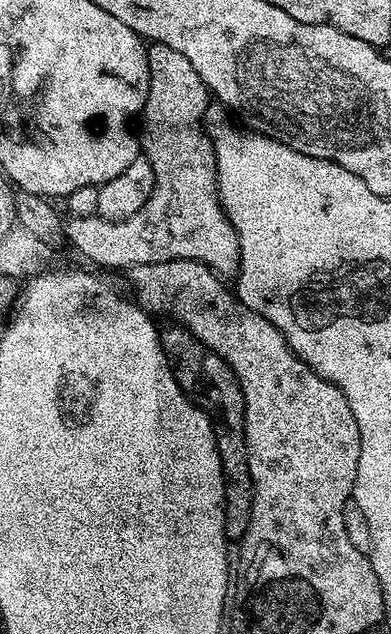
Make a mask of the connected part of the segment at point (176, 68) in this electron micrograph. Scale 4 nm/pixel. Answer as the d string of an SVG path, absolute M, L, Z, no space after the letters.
M149 43L147 49L150 90L142 113L142 155L154 166L154 190L138 214L130 214L130 218L122 222L110 222L98 215L72 216L70 222L64 224L64 235L67 243L72 243L89 260L89 265L100 270L127 270L139 264L193 260L213 268L219 276L231 277L240 270L240 247L238 234L228 221L220 201L214 146L204 126L204 115L210 103L209 90L202 78L198 78L198 70L194 70L190 61L183 54L178 54L178 50L170 50L170 46L165 44L153 43Z

